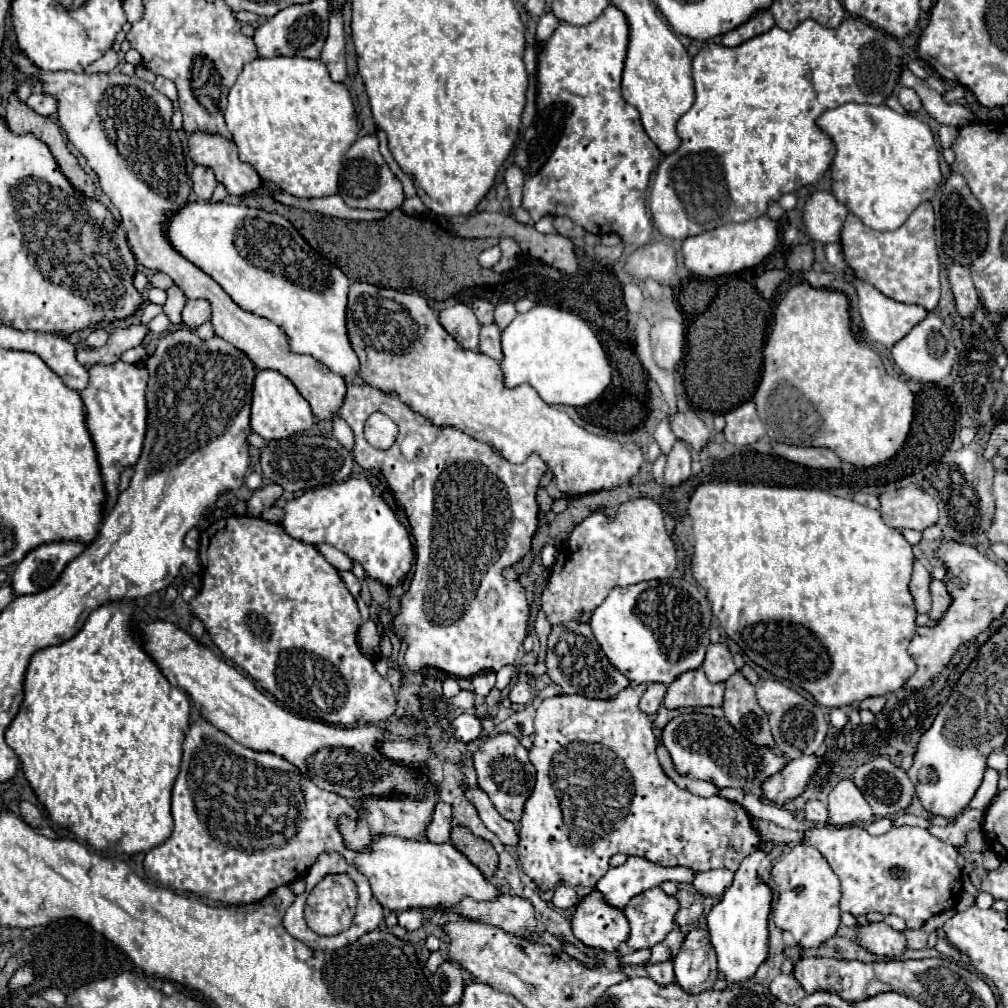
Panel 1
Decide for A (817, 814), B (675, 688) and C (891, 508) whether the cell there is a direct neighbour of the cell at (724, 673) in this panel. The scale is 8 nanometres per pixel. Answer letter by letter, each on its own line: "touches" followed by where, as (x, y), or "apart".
A: apart
B: touches (708, 679)
C: apart

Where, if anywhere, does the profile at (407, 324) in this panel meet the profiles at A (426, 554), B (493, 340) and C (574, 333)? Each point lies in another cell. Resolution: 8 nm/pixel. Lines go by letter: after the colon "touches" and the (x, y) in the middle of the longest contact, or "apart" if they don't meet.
A: touches (451, 426)
B: touches (488, 356)
C: touches (530, 386)

